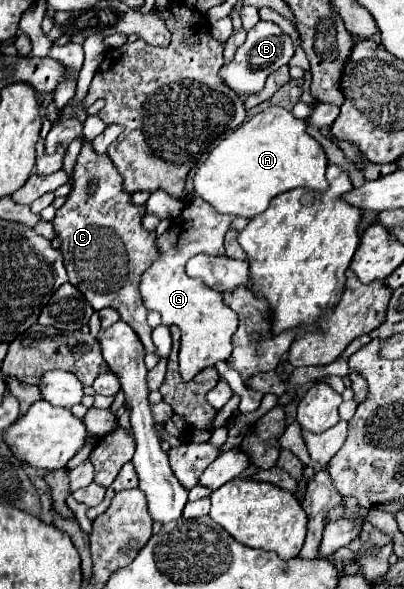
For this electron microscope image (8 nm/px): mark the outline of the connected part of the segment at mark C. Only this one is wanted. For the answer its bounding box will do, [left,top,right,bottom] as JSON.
[52,146,160,352]

